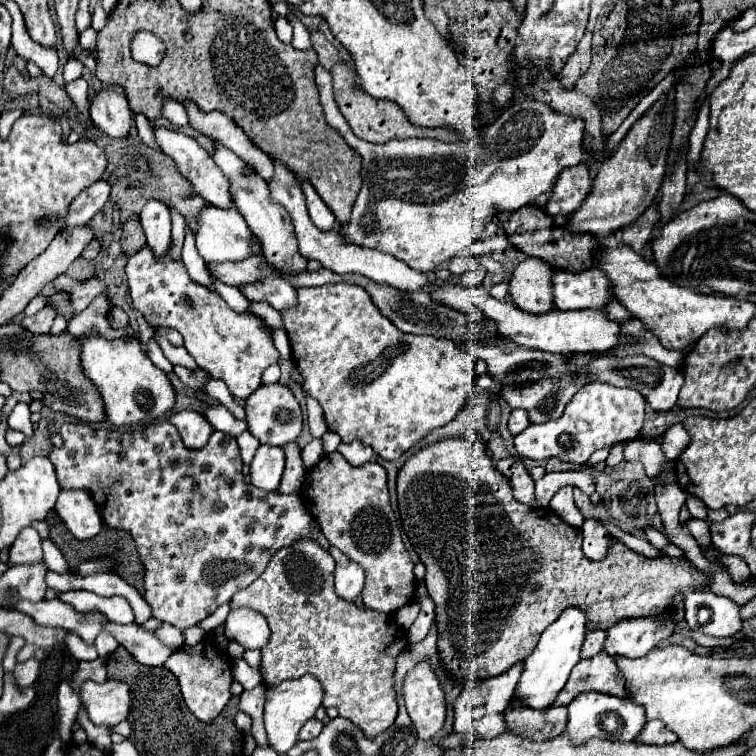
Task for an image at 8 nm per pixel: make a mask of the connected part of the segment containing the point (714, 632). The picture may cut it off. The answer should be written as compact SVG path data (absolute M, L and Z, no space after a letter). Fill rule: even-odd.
M710 590L690 592L684 600L684 608L686 608L684 618L686 618L688 626L696 632L710 634L716 638L726 638L726 636L734 636L742 628L742 620L738 616L740 606L734 604L730 598L718 596ZM700 608L708 608L712 612L710 622L698 624L698 610Z

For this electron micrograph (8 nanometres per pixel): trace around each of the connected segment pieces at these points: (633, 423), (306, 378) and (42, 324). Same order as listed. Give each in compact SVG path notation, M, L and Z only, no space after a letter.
M588 384L566 406L558 420L532 424L514 438L516 450L530 460L558 458L562 462L584 464L596 450L610 448L614 442L634 440L644 420L644 396L632 388L616 388L610 384Z
M326 284L326 286L318 286L318 288L298 288L298 304L294 308L286 308L286 312L280 312L280 316L282 316L282 324L284 324L284 328L288 332L288 338L290 338L294 364L296 364L300 376L302 376L302 388L308 396L312 396L320 402L322 410L324 410L324 418L328 422L328 428L332 432L336 432L342 438L342 442L346 442L346 444L350 444L354 440L360 440L362 444L370 446L384 460L398 460L402 452L412 448L430 430L448 424L472 394L472 388L474 388L472 378L474 378L474 362L476 362L474 354L460 350L452 340L438 340L434 336L416 336L416 334L400 332L390 320L386 320L386 316L380 314L380 310L372 302L370 294L360 286Z
M48 304L48 306L44 306L40 312L36 312L34 316L24 318L24 320L22 320L22 326L28 328L30 332L34 332L34 334L48 332L48 330L52 328L52 322L54 322L56 314L58 314L56 306L54 306L54 304Z

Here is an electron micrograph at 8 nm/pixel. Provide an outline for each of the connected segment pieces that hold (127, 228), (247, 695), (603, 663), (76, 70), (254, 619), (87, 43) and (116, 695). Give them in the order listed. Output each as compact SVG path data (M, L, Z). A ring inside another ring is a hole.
M132 216L122 226L122 242L120 244L122 244L122 250L126 256L132 256L134 252L138 252L138 248L142 248L146 244L146 236L142 232L138 216Z
M259 684L254 689L242 692L239 708L252 718L252 734L258 745L268 745L263 723L263 708L265 703L265 685Z
M602 650L592 658L584 658L574 666L566 688L554 700L554 706L568 706L580 692L604 692L612 696L626 696L624 680L616 662Z
M68 60L66 66L64 66L64 82L78 80L82 76L82 68L84 68L84 64L80 64L78 60L76 62L74 60Z
M248 608L230 612L224 622L224 628L226 636L242 644L246 650L262 650L270 640L270 630L264 616Z
M92 27L87 28L79 35L79 42L85 50L95 50L97 40L97 31Z
M86 680L78 688L78 694L90 720L98 726L114 726L128 716L130 690L122 682L106 680L102 684L96 684Z

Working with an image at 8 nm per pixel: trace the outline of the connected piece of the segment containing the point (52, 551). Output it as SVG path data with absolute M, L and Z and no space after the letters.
M42 540L43 559L48 565L49 570L59 573L59 571L68 571L69 565L60 549L50 540Z

